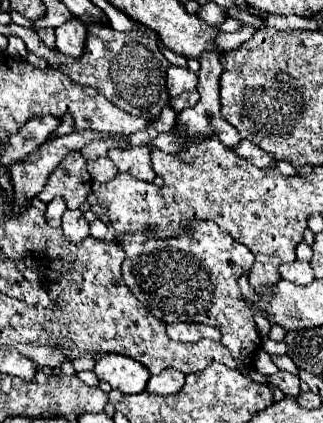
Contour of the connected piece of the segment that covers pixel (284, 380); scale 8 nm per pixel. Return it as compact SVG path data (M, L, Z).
M278 371L276 375L272 375L272 377L268 379L268 383L278 385L278 387L284 391L284 395L292 395L292 397L298 397L298 395L300 395L300 379L298 379L298 375L294 375L294 373Z

